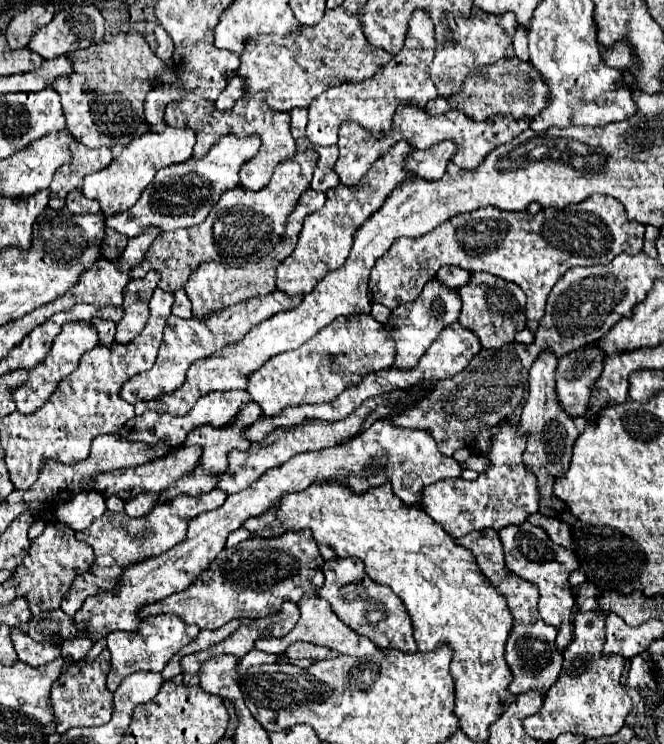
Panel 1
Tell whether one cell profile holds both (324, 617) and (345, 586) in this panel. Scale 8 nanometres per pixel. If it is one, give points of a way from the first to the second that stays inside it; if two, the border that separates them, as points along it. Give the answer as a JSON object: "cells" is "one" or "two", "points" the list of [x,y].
{"cells":"two","points":[[317,595],[330,604],[335,615],[346,626],[352,628],[359,635],[367,636],[368,640],[371,640],[382,650]]}

